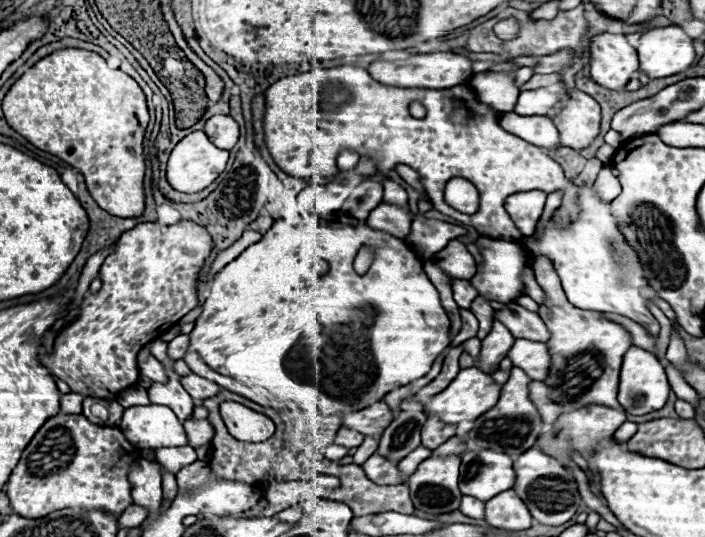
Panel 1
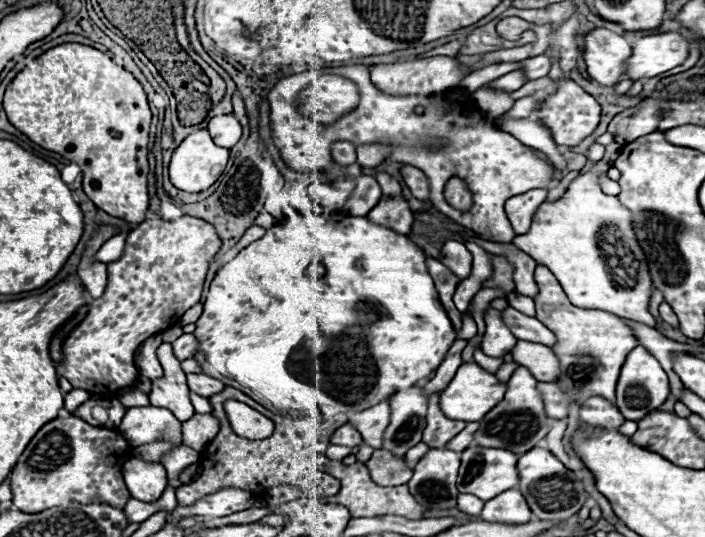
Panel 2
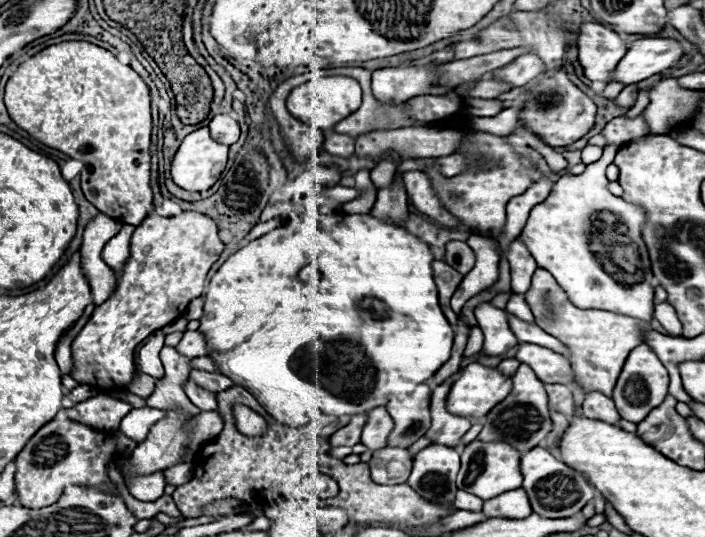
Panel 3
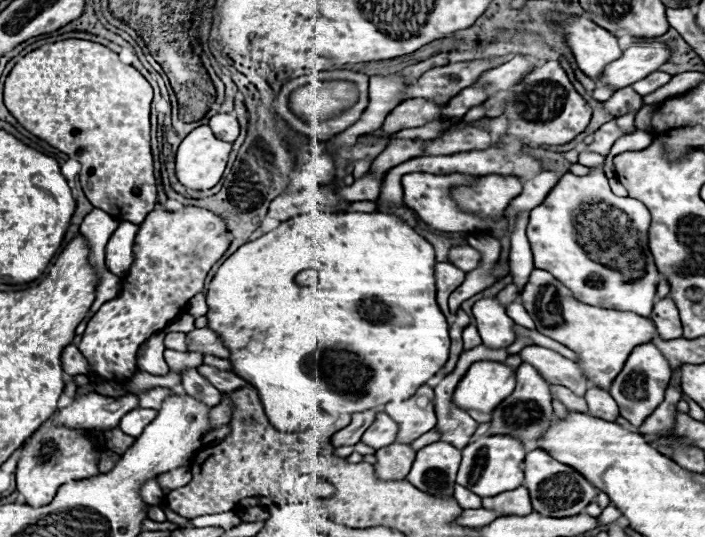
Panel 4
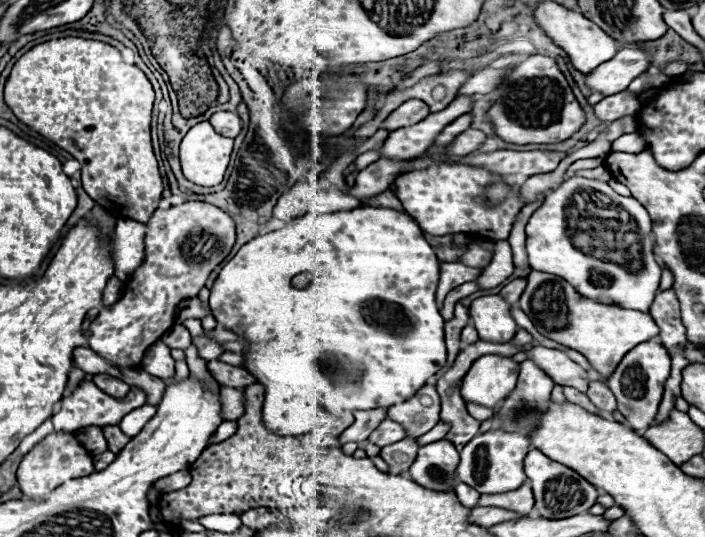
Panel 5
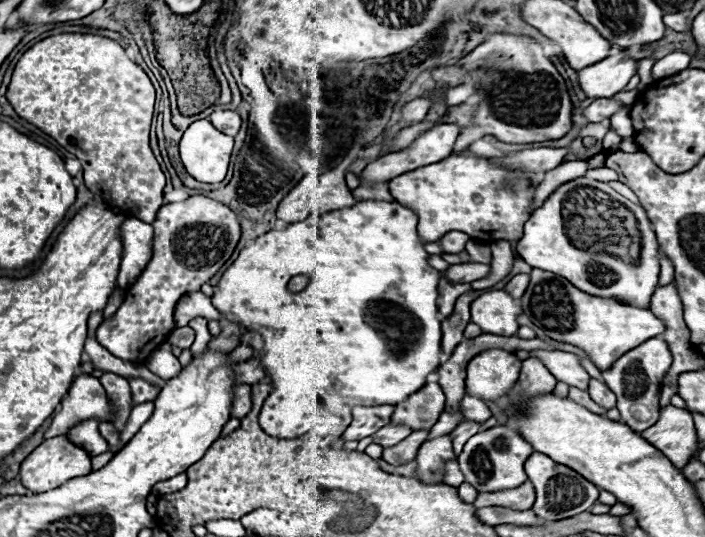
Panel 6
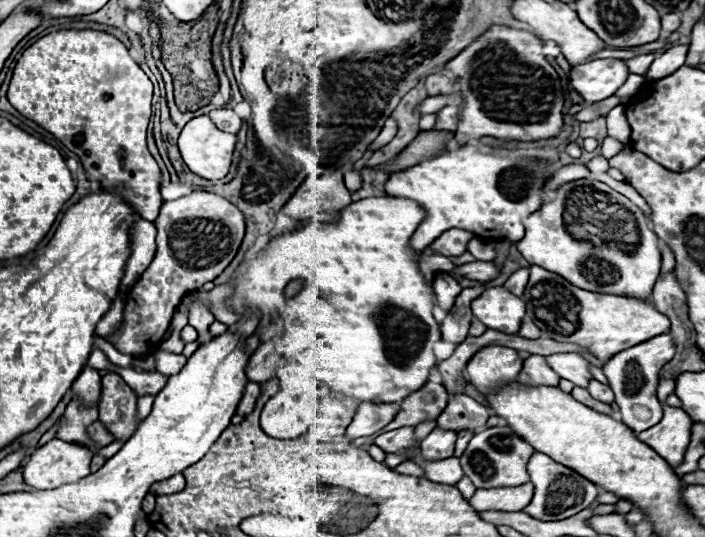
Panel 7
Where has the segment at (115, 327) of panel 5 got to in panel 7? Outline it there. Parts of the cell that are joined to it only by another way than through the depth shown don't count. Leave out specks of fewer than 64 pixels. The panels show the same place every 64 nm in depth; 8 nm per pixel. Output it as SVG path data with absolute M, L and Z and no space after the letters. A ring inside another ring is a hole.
M192 192L184 198L164 202L156 218L156 256L134 284L118 330L106 340L128 356L150 356L170 328L176 306L186 292L200 290L204 282L214 280L234 258L242 236L242 212L222 196L210 192Z

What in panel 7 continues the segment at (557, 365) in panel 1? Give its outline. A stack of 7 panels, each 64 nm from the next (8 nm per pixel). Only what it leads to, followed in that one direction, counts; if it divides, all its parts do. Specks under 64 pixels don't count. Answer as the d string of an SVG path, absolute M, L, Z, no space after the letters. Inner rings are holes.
M540 266L530 268L530 282L522 298L526 302L528 316L546 332L548 338L584 346L602 364L606 364L618 352L628 350L654 336L666 334L670 330L670 320L660 314L650 300L580 290L568 280L548 270L542 270Z

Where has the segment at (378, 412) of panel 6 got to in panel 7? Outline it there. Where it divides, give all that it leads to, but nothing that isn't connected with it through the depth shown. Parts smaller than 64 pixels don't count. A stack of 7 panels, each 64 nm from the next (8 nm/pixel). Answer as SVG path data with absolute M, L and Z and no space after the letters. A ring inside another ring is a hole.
M362 402L356 408L354 420L346 430L346 436L350 440L370 436L380 432L386 424L392 422L396 412L400 410L398 404L382 404L382 402Z

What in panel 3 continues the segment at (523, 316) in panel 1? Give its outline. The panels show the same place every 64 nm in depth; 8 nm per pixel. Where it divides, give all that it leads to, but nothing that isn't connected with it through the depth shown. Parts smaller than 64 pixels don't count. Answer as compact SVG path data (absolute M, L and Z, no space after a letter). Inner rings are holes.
M508 314L508 322L510 322L510 328L516 334L518 342L536 342L538 346L548 346L550 350L556 350L560 354L568 354L566 346L560 340L556 340L554 336L550 336L548 332L544 332L540 326L524 322L512 314Z

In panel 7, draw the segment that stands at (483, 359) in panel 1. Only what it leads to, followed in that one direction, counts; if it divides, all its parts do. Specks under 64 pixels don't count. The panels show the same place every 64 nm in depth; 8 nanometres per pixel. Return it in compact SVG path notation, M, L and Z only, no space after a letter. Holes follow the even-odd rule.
M486 288L484 294L472 302L472 314L486 324L486 328L516 334L520 330L520 320L526 314L526 304L506 288Z

